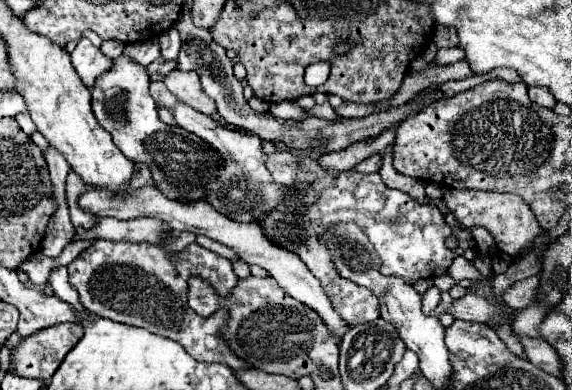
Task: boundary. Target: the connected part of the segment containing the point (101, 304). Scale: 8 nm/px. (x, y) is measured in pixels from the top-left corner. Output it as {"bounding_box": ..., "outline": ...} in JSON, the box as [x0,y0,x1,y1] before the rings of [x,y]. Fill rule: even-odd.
{"bounding_box":[68,240,250,370],"outline":[[[96,240],[88,250],[80,254],[80,258],[70,264],[68,272],[68,280],[72,282],[72,286],[76,286],[76,292],[80,294],[80,304],[86,310],[102,318],[146,328],[152,334],[170,338],[182,344],[184,350],[200,362],[220,362],[230,366],[232,370],[250,368],[228,348],[226,340],[220,334],[224,322],[228,320],[228,314],[220,310],[210,318],[202,318],[186,304],[186,282],[190,276],[206,278],[220,296],[228,294],[238,282],[230,260],[198,246],[196,242],[182,250],[182,254],[176,254],[176,258],[168,258],[168,254],[160,250],[160,246],[148,242],[132,244]],[[210,338],[218,340],[214,348],[210,344]]]}

